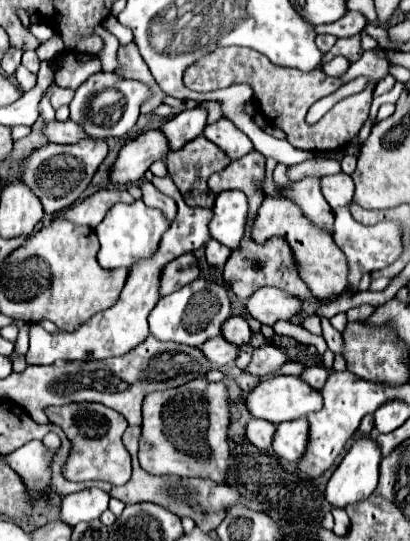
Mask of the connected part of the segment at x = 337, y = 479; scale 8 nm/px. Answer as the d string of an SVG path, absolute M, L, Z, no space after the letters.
M359 436L353 440L351 448L347 450L347 454L343 456L341 464L335 468L333 476L327 482L325 488L325 498L331 506L339 506L345 508L347 504L355 504L361 502L363 498L367 498L375 486L377 486L377 476L379 476L379 462L381 462L381 450L377 440L373 440L371 436Z

